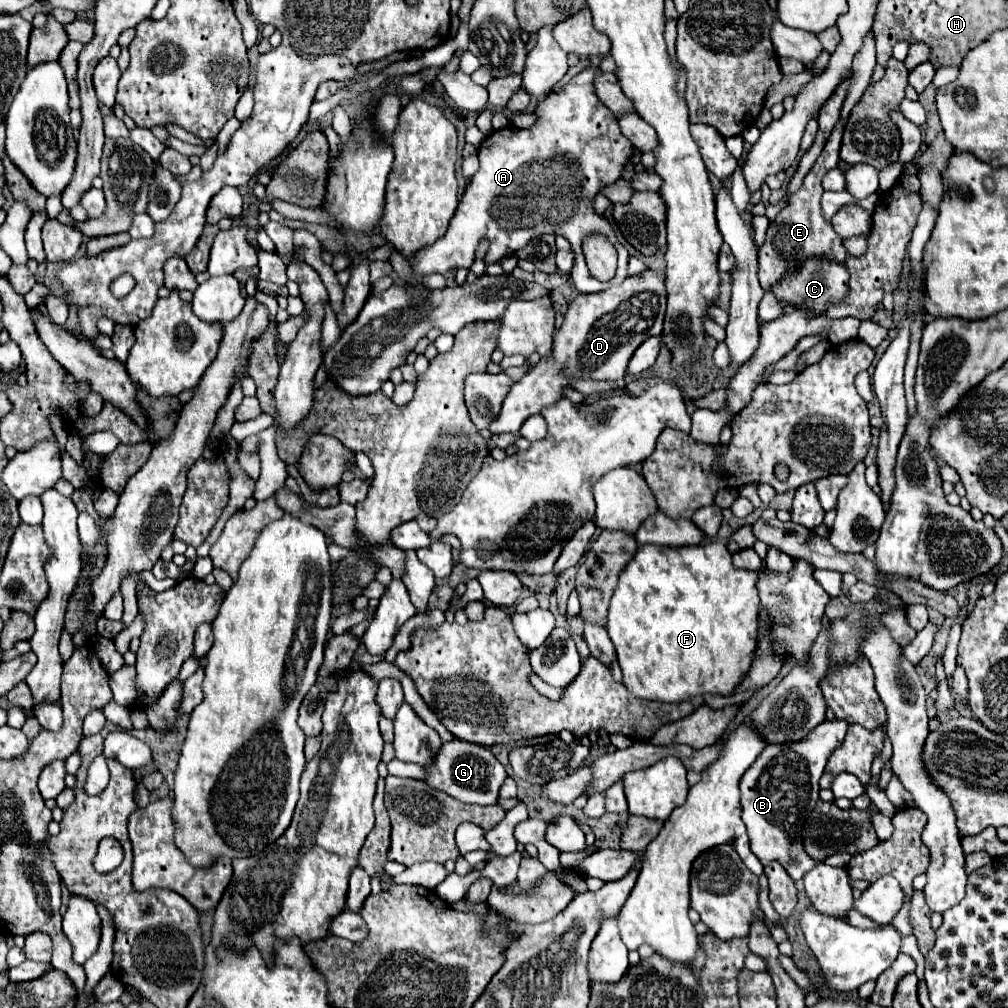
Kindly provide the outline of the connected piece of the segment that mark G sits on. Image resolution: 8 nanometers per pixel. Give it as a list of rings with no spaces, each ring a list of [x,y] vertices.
[[[464,740],[444,744],[440,750],[440,756],[436,756],[436,764],[426,770],[428,770],[428,778],[426,778],[428,786],[442,790],[460,802],[480,804],[480,806],[494,804],[498,800],[498,790],[506,780],[506,770],[492,756],[490,748],[480,744],[468,744]]]

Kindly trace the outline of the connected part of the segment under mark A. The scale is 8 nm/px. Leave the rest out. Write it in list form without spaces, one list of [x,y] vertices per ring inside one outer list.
[[[586,68],[580,74],[576,74],[560,92],[552,92],[548,94],[538,106],[536,106],[536,122],[532,128],[528,130],[518,130],[514,126],[508,126],[504,130],[496,130],[494,134],[490,134],[478,148],[478,156],[480,156],[480,170],[474,174],[474,178],[470,180],[470,184],[466,186],[460,206],[454,214],[454,218],[450,220],[450,226],[446,230],[446,234],[442,238],[438,238],[434,244],[430,244],[428,248],[420,250],[414,258],[412,258],[412,268],[416,276],[424,276],[424,274],[446,274],[452,268],[470,268],[474,258],[476,258],[476,250],[480,240],[490,240],[490,248],[484,256],[486,264],[496,264],[500,262],[504,256],[512,256],[516,254],[516,250],[524,248],[532,238],[538,238],[542,234],[556,234],[556,236],[564,236],[574,250],[574,268],[570,272],[572,282],[576,286],[576,290],[580,294],[594,294],[594,292],[602,292],[606,290],[610,284],[596,280],[590,272],[588,266],[584,262],[584,254],[582,254],[582,238],[588,236],[590,232],[600,232],[604,236],[608,236],[608,240],[612,240],[612,244],[618,250],[618,272],[616,272],[616,280],[624,280],[626,278],[626,270],[628,270],[628,250],[618,242],[612,226],[608,224],[608,220],[600,214],[594,212],[592,200],[594,196],[600,192],[600,186],[610,186],[614,184],[620,176],[622,176],[622,168],[626,166],[626,162],[630,160],[634,146],[632,142],[620,132],[618,120],[616,116],[596,98],[594,92],[594,78],[600,74],[600,68]]]

